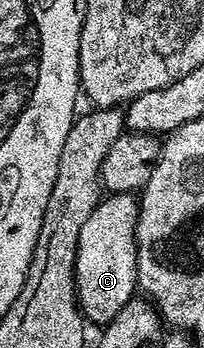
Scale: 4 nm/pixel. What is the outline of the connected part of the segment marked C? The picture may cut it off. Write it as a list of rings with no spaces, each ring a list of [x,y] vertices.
[[[133,193],[110,194],[103,197],[98,207],[84,220],[76,248],[74,290],[78,293],[78,308],[87,323],[110,322],[120,308],[135,297],[138,290],[138,269],[134,240],[138,223],[139,199]]]

